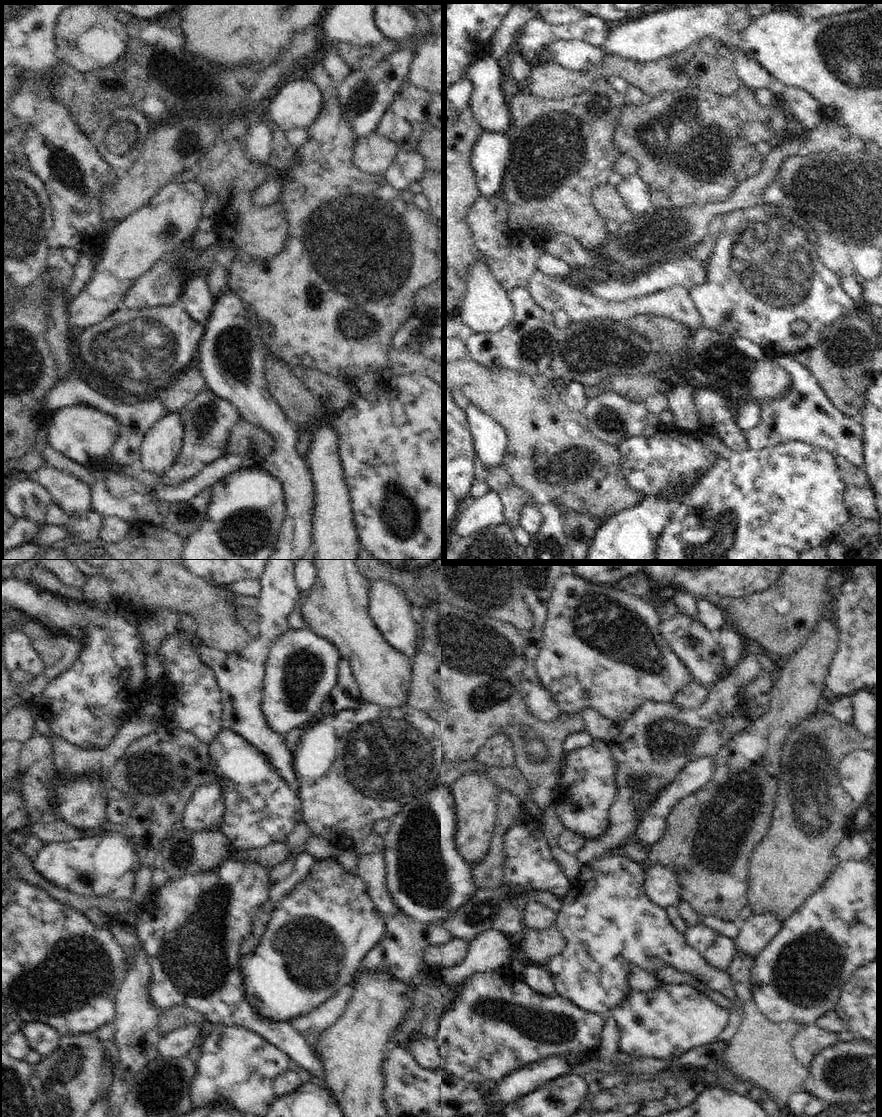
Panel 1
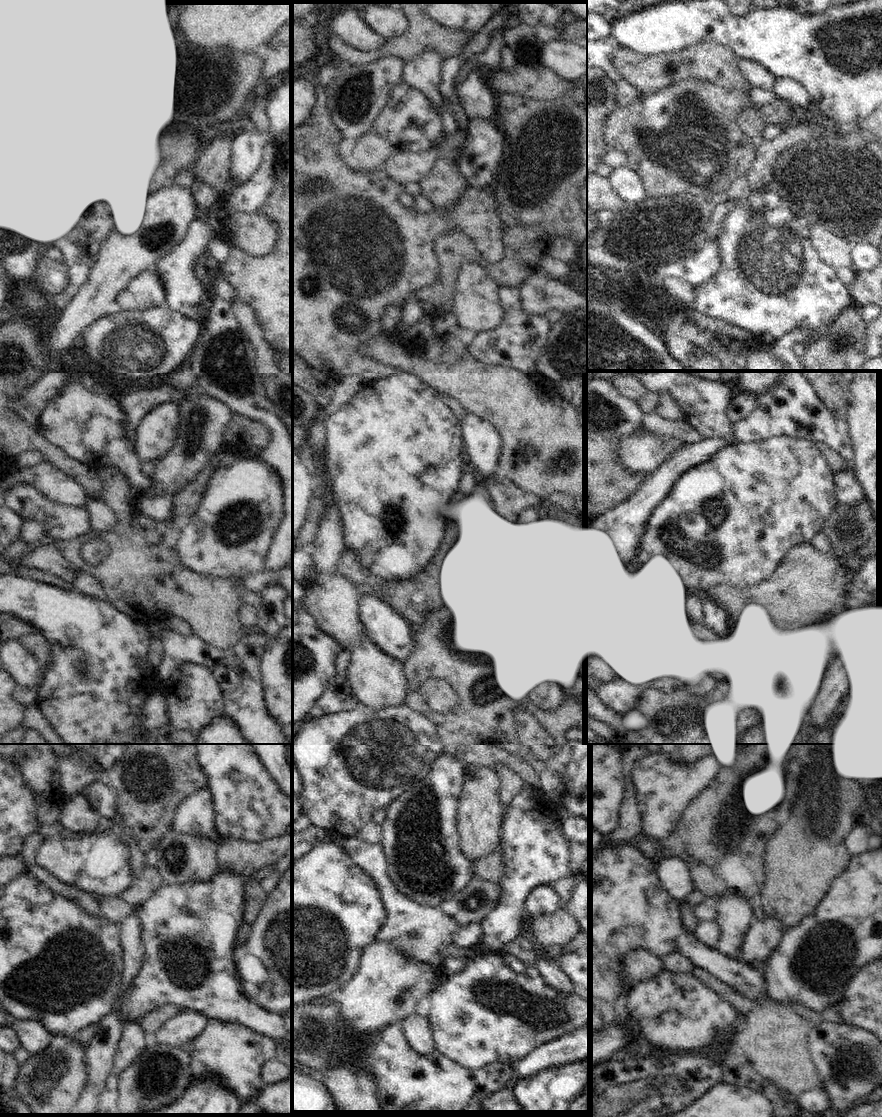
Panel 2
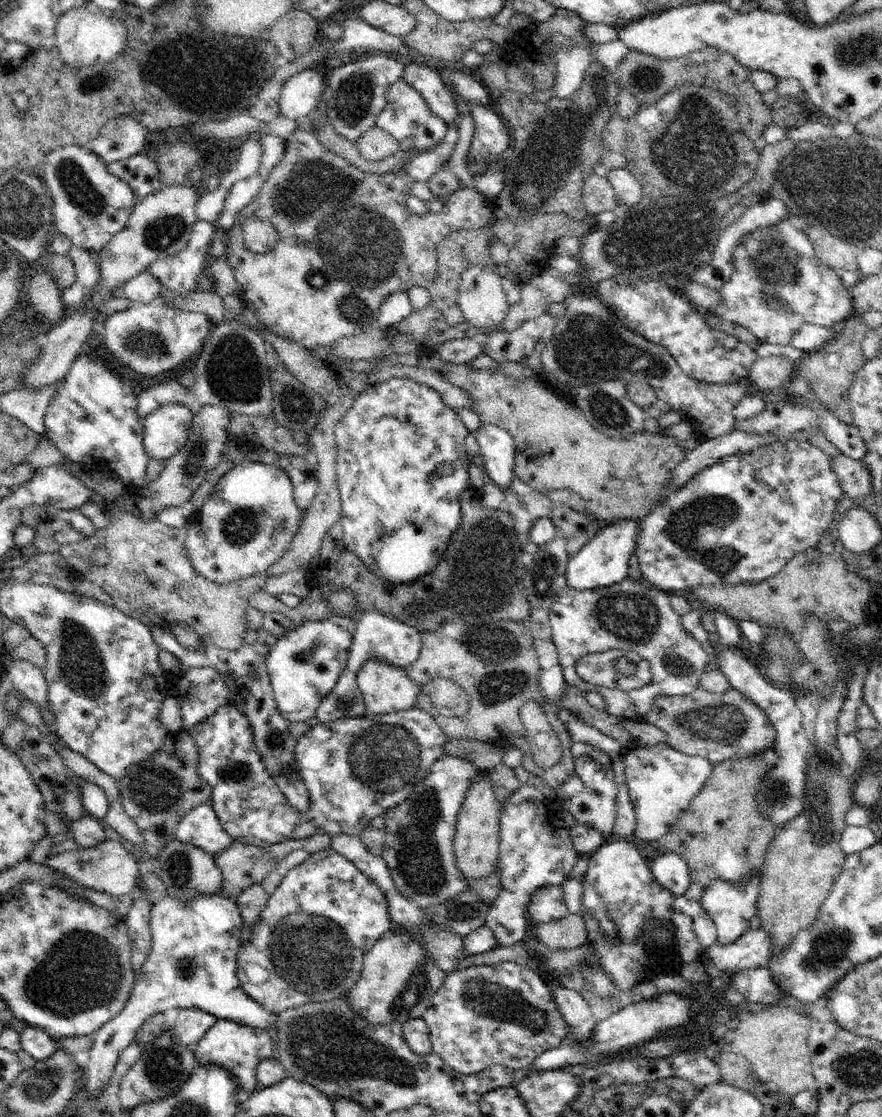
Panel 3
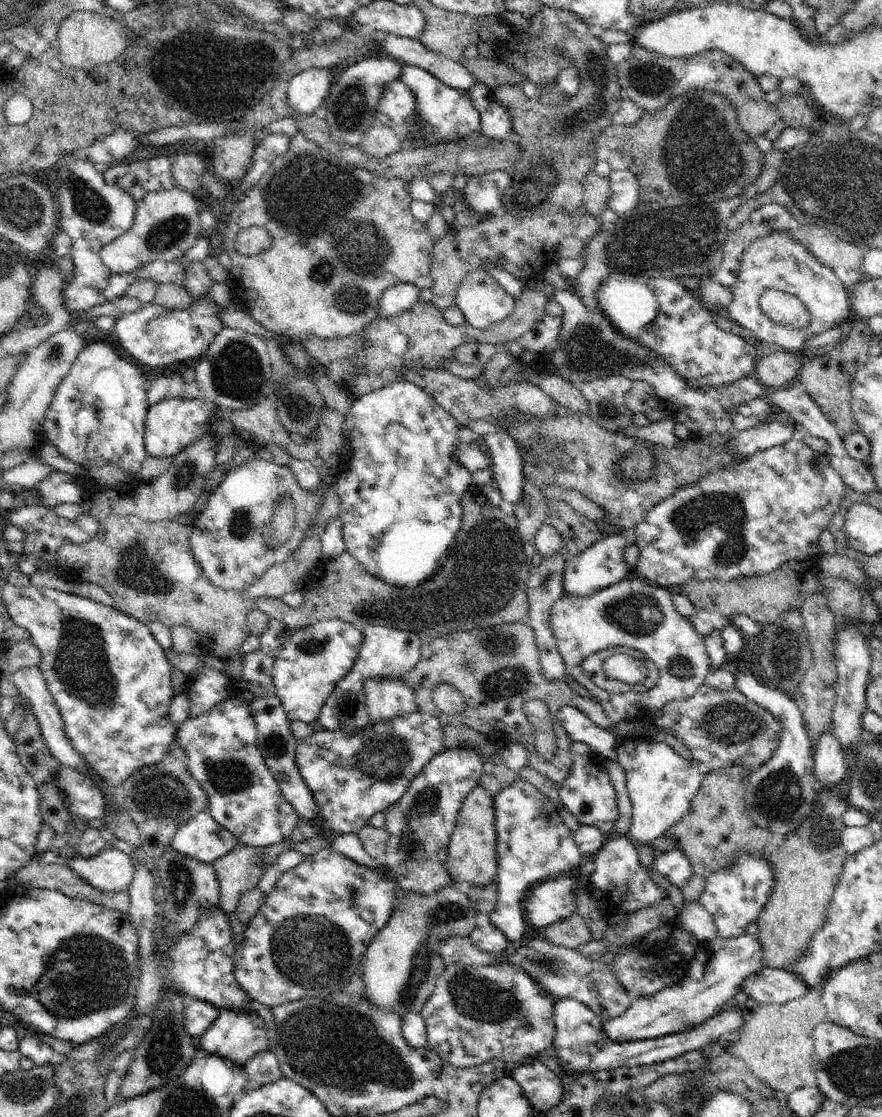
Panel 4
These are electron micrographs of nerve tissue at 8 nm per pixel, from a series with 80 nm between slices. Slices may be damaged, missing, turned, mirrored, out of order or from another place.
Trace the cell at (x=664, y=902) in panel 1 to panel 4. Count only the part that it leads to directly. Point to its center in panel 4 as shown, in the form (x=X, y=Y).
(x=674, y=863)

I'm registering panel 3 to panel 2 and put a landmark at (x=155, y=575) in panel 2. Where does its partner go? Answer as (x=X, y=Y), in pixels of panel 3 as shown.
(x=158, y=578)

